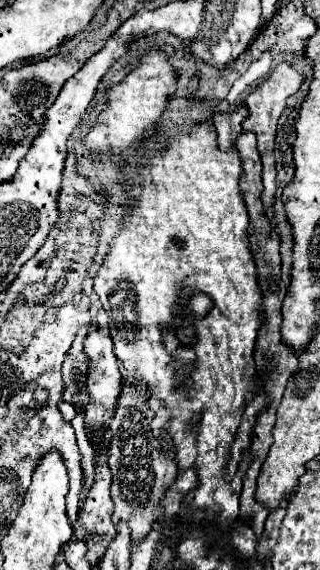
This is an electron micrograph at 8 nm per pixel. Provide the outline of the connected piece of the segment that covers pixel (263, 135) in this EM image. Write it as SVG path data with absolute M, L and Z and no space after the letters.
M281 62L277 64L277 68L273 70L273 74L263 82L259 84L247 98L247 110L249 110L249 116L247 120L243 122L243 132L253 132L257 136L257 150L261 154L261 162L263 162L263 184L265 184L265 190L261 194L261 202L265 206L265 212L267 212L267 218L271 222L271 236L281 240L281 232L279 232L279 226L277 226L277 220L275 220L275 160L273 160L273 144L275 144L275 132L277 132L277 120L281 116L281 112L285 110L285 100L287 96L295 94L299 90L303 82L303 74L299 74L297 70L293 70L289 66L289 62Z

